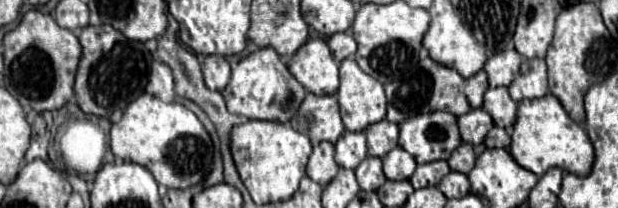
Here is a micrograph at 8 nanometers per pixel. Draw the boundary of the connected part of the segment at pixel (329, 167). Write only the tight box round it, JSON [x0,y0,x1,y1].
[306,141,338,187]

